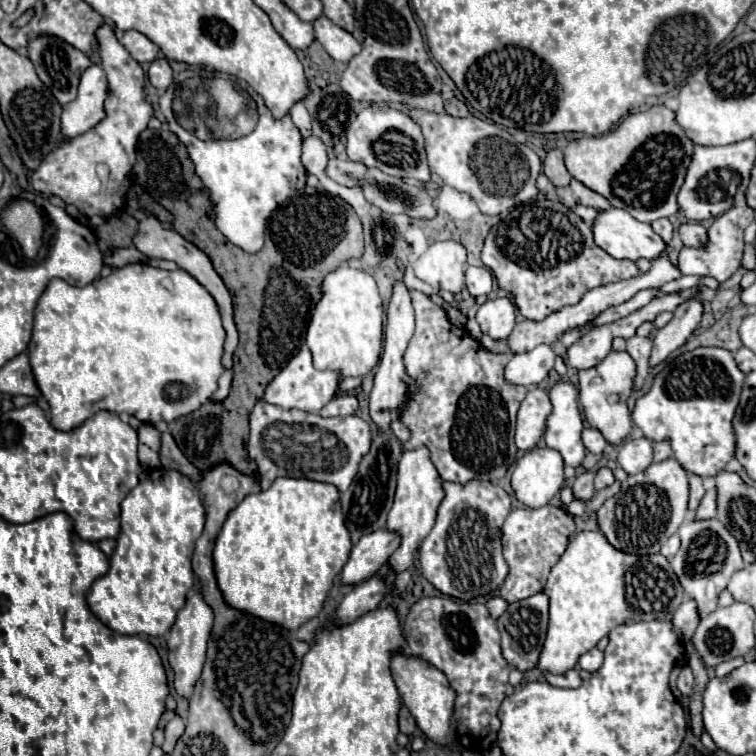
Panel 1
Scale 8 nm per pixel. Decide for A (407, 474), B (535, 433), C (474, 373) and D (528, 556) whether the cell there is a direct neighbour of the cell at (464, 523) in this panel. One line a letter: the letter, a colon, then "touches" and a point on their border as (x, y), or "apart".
A: touches (433, 523)
B: apart
C: touches (469, 481)
D: touches (502, 552)

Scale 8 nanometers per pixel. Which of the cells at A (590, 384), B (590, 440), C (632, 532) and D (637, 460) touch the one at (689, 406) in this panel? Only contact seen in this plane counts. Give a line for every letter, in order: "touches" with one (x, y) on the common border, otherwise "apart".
A: touches (631, 420)
B: apart
C: touches (680, 464)
D: touches (647, 438)

